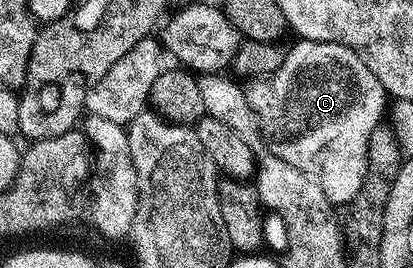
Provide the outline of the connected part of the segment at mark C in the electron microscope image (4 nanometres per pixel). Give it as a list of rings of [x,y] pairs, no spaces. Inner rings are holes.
[[[297,40],[294,43],[293,47],[285,50],[283,64],[279,64],[276,72],[268,80],[254,85],[257,87],[251,90],[253,110],[267,135],[268,149],[287,160],[287,164],[299,168],[299,172],[307,172],[307,176],[323,188],[323,196],[327,196],[329,202],[348,204],[359,188],[363,188],[365,173],[369,171],[371,132],[382,125],[387,114],[385,89],[379,80],[375,80],[375,72],[371,72],[371,68],[367,68],[351,48],[330,42]]]

